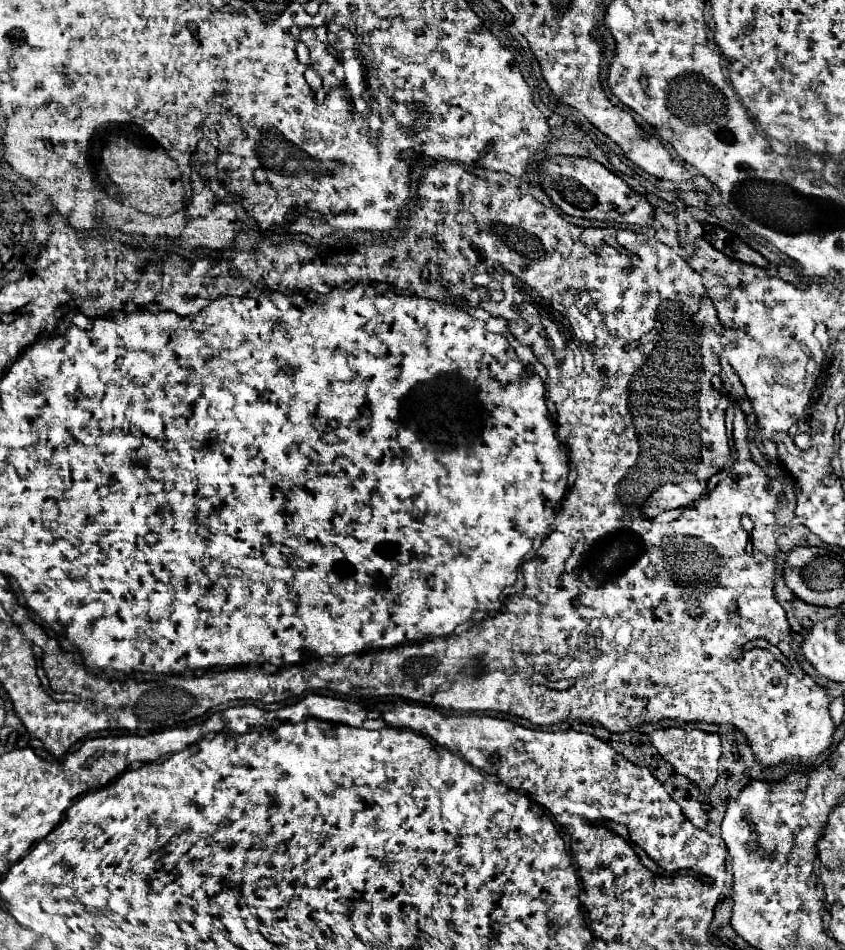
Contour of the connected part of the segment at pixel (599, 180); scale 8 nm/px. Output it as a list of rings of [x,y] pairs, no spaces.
[[[550,157],[542,163],[540,171],[542,189],[548,197],[558,205],[566,215],[598,219],[598,221],[616,221],[616,223],[632,223],[632,225],[652,225],[654,223],[654,207],[648,199],[628,187],[618,175],[610,173],[604,165],[594,159],[582,157]]]

